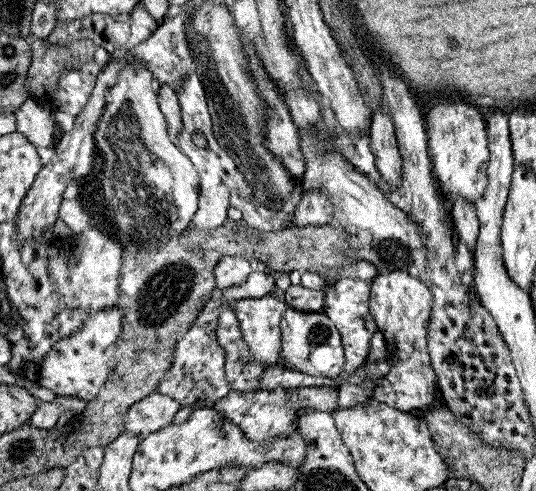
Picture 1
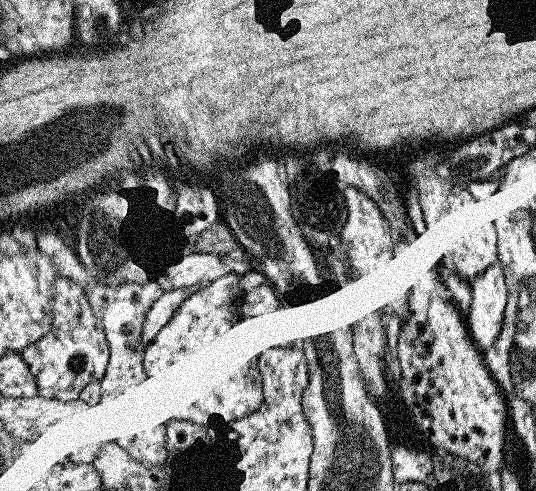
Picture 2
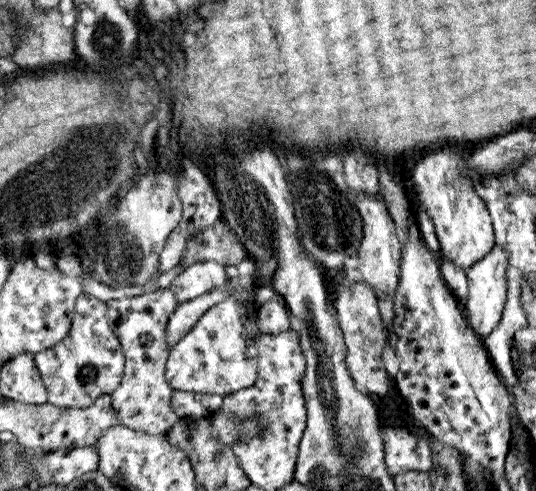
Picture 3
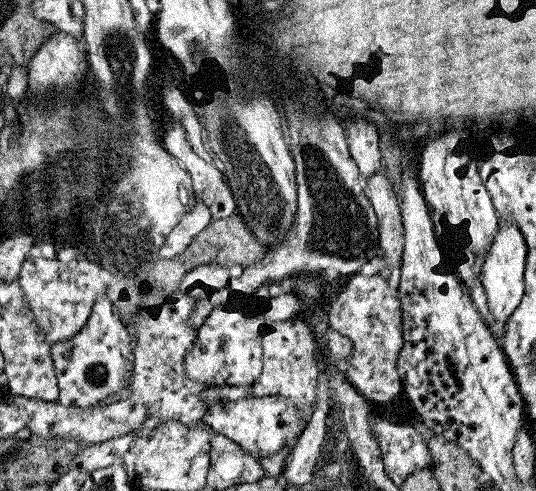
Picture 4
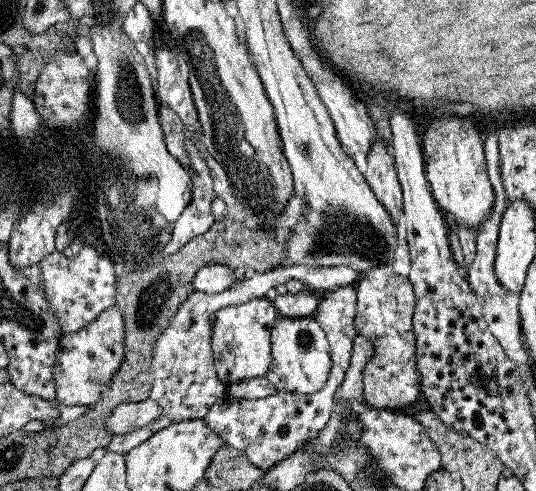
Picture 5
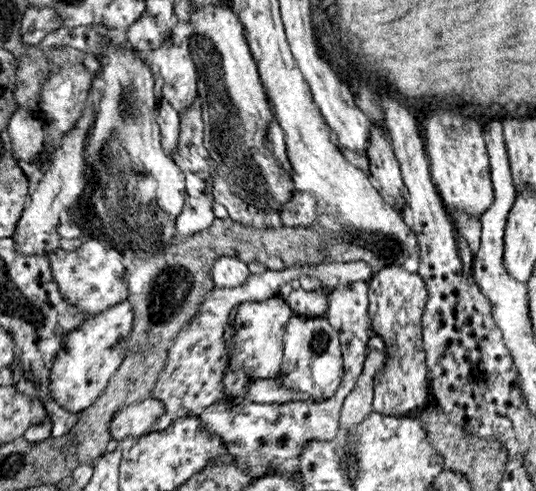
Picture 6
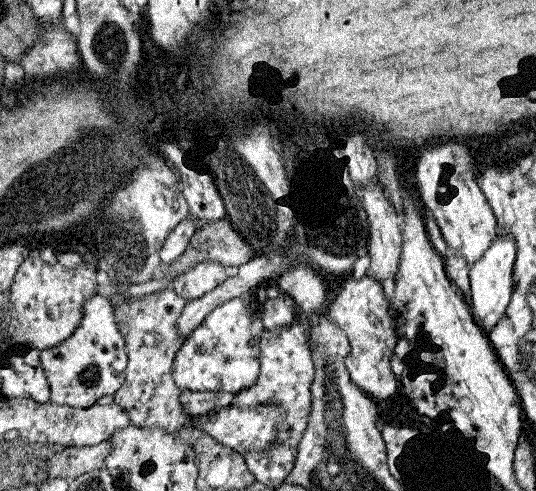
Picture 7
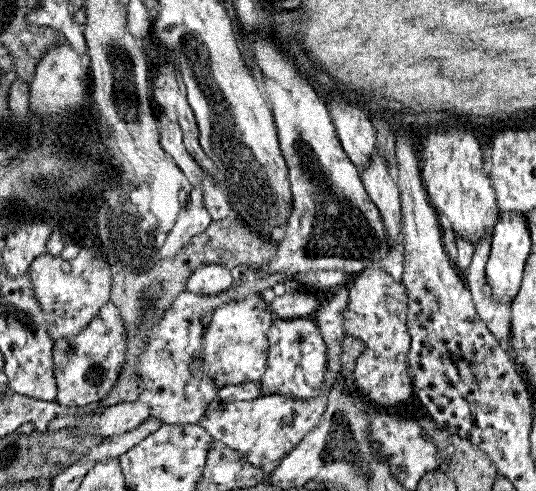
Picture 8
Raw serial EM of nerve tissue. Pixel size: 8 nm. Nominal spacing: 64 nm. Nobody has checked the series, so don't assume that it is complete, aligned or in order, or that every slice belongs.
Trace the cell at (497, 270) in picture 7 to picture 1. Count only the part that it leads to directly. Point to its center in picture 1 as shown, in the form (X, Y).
(524, 221)

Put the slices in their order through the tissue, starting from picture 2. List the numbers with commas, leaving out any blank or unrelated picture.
2, 3, 7, 4, 8, 5, 6, 1

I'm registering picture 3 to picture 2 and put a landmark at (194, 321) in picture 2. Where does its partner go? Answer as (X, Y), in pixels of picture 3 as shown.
(206, 337)

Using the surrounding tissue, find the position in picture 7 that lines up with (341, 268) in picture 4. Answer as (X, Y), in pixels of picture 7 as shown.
(341, 267)

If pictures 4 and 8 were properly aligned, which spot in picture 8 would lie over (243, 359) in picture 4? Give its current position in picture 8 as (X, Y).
(243, 361)

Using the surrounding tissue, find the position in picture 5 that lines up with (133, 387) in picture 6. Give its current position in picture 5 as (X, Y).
(136, 387)

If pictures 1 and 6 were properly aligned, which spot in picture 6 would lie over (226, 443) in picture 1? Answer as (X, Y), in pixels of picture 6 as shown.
(215, 450)

